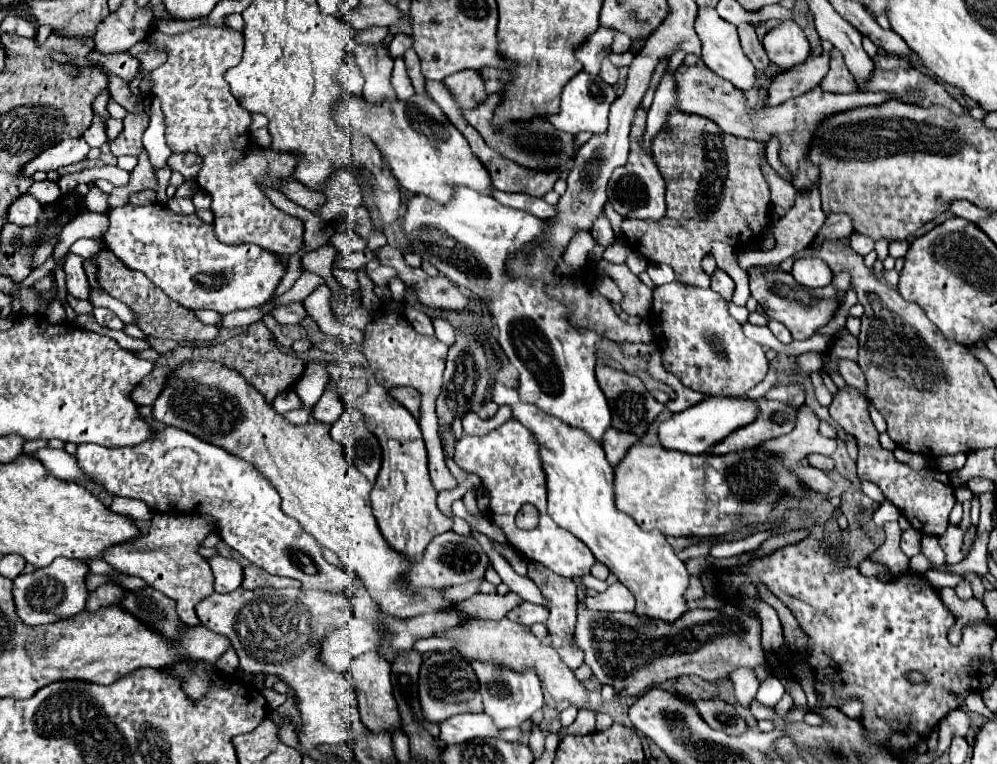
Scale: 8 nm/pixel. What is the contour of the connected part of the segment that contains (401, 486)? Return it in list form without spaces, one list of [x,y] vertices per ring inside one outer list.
[[[371,380],[371,390],[363,396],[345,396],[347,406],[359,408],[367,416],[367,426],[379,436],[383,448],[383,464],[371,492],[373,514],[385,540],[407,556],[421,556],[431,538],[453,530],[453,520],[443,516],[437,508],[437,490],[431,484],[427,470],[427,450],[417,420]]]

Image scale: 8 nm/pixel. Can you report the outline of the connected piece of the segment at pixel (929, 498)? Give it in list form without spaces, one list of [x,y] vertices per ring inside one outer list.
[[[853,388],[839,390],[839,394],[833,398],[833,402],[829,406],[829,414],[839,426],[845,428],[845,432],[849,432],[857,438],[857,444],[859,444],[857,474],[859,474],[859,478],[877,484],[883,490],[885,498],[899,508],[899,512],[911,522],[911,526],[917,532],[921,532],[921,534],[927,532],[929,536],[943,536],[947,532],[949,514],[955,504],[955,494],[953,494],[953,484],[949,480],[949,474],[941,472],[935,466],[927,466],[913,474],[911,466],[899,462],[893,456],[893,452],[885,450],[879,444],[879,432],[869,418],[867,402],[861,392],[855,392]]]

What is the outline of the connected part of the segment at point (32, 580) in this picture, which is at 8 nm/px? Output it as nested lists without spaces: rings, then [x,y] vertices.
[[[59,558],[47,568],[19,574],[13,580],[13,600],[15,600],[17,616],[29,626],[39,626],[39,624],[59,622],[59,620],[65,620],[83,612],[85,602],[87,602],[87,588],[85,588],[87,572],[89,572],[87,564]]]

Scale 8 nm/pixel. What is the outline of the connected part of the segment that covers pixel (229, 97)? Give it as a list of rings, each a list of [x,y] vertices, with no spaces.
[[[197,26],[183,34],[165,34],[153,30],[143,40],[153,46],[157,52],[167,54],[167,62],[149,72],[151,94],[161,100],[161,110],[165,114],[165,140],[173,154],[193,152],[203,158],[201,170],[197,172],[197,184],[211,196],[211,210],[215,214],[215,234],[225,244],[243,244],[253,242],[261,248],[277,254],[291,256],[301,250],[303,242],[303,220],[285,214],[275,208],[267,198],[265,188],[279,190],[283,182],[291,182],[295,164],[299,164],[299,156],[291,152],[277,152],[273,148],[255,148],[249,136],[251,112],[239,106],[235,96],[229,92],[229,84],[223,80],[223,74],[241,62],[241,54],[245,48],[243,32],[233,28],[215,28],[215,26]]]

